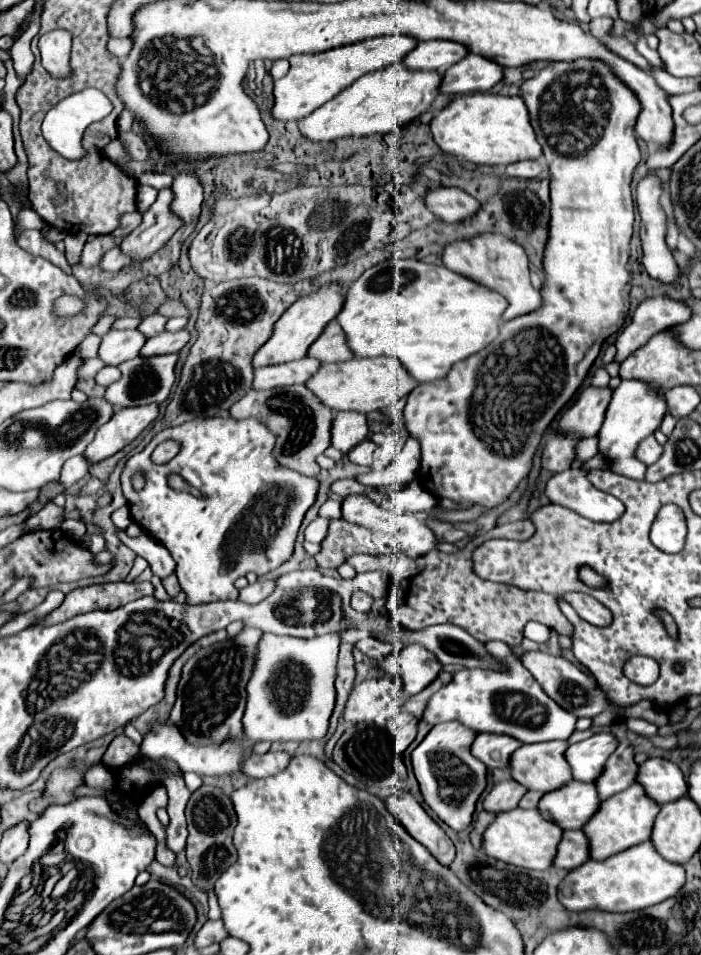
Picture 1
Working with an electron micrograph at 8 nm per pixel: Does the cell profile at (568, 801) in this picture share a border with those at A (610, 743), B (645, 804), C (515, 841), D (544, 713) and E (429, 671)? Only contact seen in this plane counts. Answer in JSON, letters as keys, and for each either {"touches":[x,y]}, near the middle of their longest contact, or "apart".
{"A":{"touches":[583,781]},"B":{"touches":[592,816]},"C":{"touches":[550,819]},"D":"apart","E":"apart"}

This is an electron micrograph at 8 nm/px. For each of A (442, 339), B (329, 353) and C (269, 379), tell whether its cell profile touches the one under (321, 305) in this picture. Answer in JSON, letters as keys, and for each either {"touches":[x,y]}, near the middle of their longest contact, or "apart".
{"A":{"touches":[342,306]},"B":{"touches":[318,336]},"C":{"touches":[281,363]}}

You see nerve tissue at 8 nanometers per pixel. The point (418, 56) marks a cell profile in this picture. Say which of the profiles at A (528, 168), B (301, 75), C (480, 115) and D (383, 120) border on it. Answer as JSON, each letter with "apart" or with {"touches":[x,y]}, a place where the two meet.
{"A":"apart","B":{"touches":[410,50]},"C":"apart","D":{"touches":[420,69]}}

